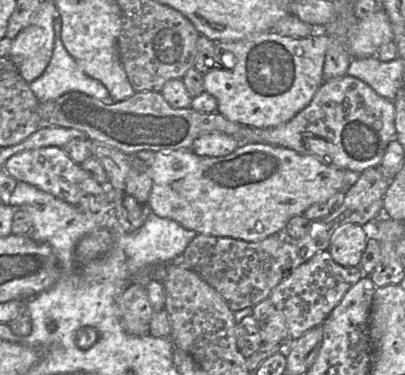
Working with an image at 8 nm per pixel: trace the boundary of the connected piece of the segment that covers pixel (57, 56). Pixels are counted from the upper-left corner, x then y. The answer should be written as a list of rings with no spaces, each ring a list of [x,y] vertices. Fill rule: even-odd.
[[[54,20],[54,48],[51,60],[43,74],[28,83],[39,102],[53,101],[68,92],[81,92],[105,104],[114,103],[107,88],[86,75],[65,49],[61,39],[62,21]]]

